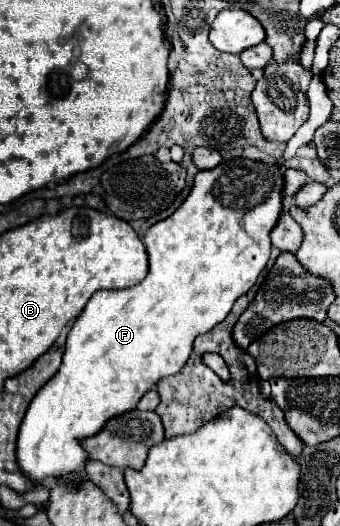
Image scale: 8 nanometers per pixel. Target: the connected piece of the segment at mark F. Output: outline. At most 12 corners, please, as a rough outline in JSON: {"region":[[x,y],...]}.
{"region":[[282,169],[200,171],[96,291],[16,459],[36,485],[176,375],[270,259]]}

